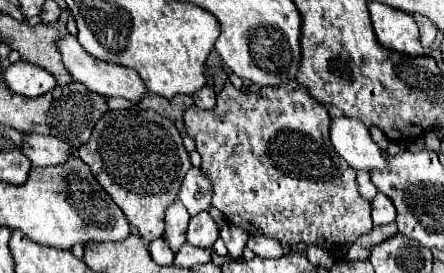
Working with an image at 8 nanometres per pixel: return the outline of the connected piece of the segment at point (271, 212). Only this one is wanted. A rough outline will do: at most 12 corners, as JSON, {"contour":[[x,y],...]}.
{"contour":[[299,82],[225,84],[185,130],[211,204],[283,248],[373,230]]}

